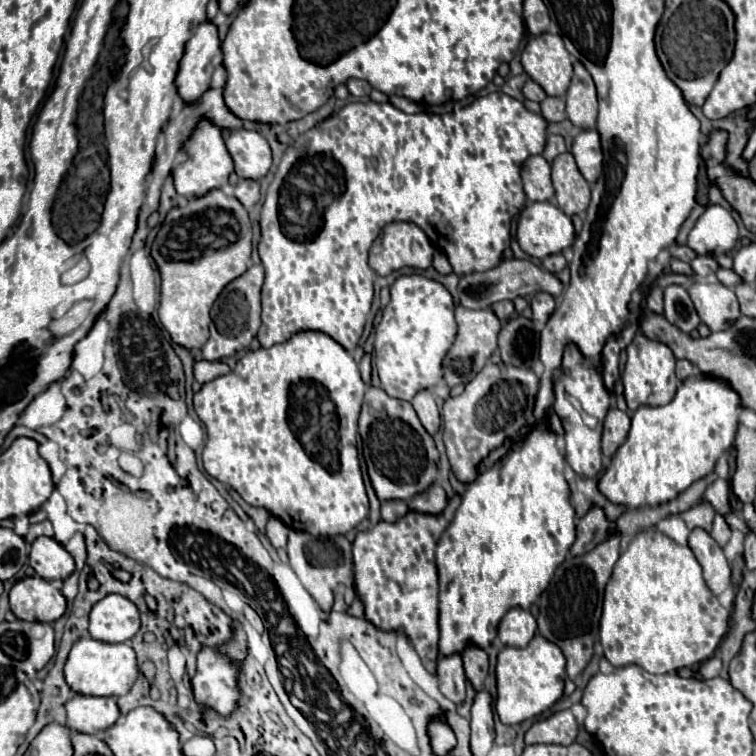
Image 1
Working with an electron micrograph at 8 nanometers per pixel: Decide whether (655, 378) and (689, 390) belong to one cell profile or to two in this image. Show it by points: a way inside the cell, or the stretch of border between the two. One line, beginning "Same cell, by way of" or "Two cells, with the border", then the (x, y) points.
Two cells, with the border (630, 413), (633, 413), (642, 405), (650, 407), (667, 405), (674, 398), (680, 381)

